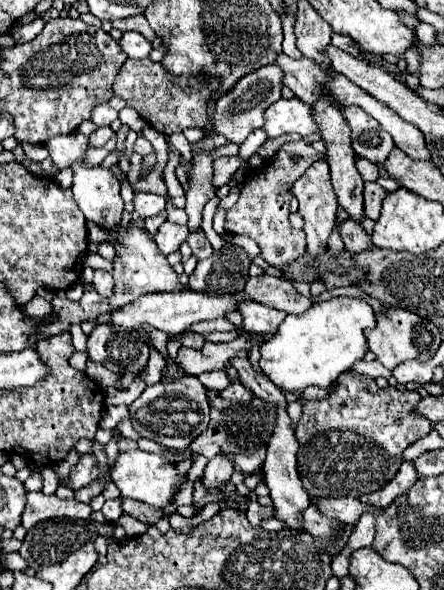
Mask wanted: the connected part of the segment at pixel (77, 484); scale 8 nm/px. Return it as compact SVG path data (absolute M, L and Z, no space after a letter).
M82 454L78 464L72 468L70 476L66 482L60 482L60 486L66 486L70 490L80 490L84 486L88 486L90 482L94 482L98 478L98 466L96 466L96 458L92 454Z

